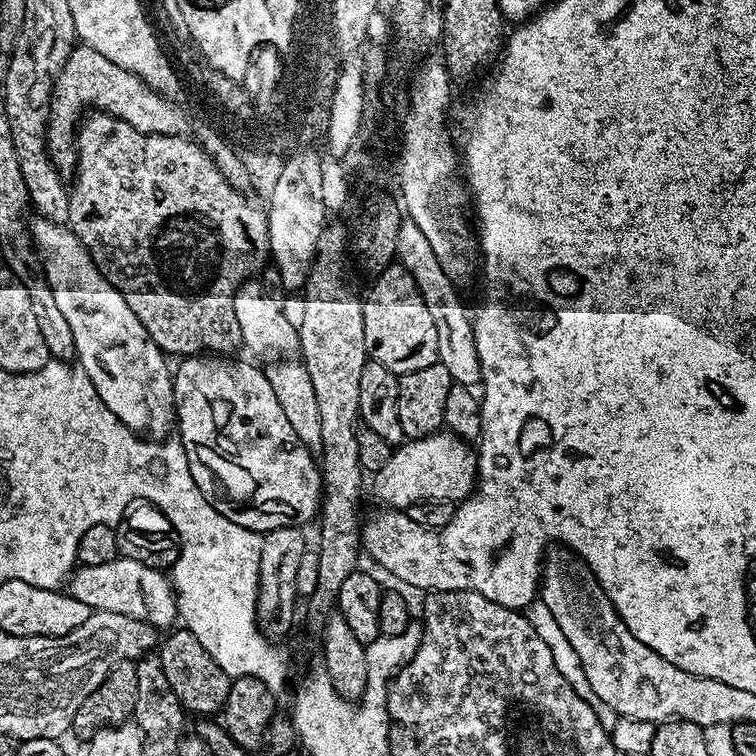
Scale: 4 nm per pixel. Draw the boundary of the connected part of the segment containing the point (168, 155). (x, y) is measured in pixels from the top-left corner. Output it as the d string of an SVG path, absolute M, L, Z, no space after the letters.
M93 111L91 115L87 117L79 125L78 135L76 138L76 171L74 173L74 181L76 180L76 185L71 185L69 198L69 220L67 222L67 227L71 228L72 233L76 235L77 238L82 242L82 246L86 246L86 250L92 256L92 261L98 266L98 270L104 275L115 288L118 289L120 293L126 298L126 302L130 306L130 310L134 310L134 314L138 314L138 318L142 322L142 326L146 326L146 330L150 334L150 338L154 338L154 342L165 354L172 358L187 358L189 356L199 356L201 354L232 354L232 351L236 347L241 347L241 338L238 326L237 315L234 312L234 300L236 291L240 288L241 284L249 278L255 277L257 275L256 271L265 263L266 265L270 260L270 251L268 247L268 214L263 207L260 208L256 204L251 204L246 197L243 196L241 189L237 185L229 184L228 179L220 173L220 167L216 164L216 161L204 151L203 147L199 143L191 144L188 138L184 136L159 136L153 132L139 132L134 126L130 126L126 122L122 122L116 116L110 116L106 112Z

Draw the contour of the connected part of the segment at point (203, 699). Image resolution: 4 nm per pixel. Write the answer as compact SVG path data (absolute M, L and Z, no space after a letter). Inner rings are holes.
M177 627L165 636L168 637L165 640L163 637L158 655L162 662L162 674L166 674L174 694L178 694L178 702L189 713L197 712L195 715L200 718L219 713L230 694L232 680L224 673L222 666L218 666L218 662L206 654L202 642L198 642L198 638L194 638L194 634L190 634L187 628Z

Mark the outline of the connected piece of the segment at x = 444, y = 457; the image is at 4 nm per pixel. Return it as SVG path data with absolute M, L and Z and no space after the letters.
M447 430L417 440L405 439L390 454L386 466L371 477L373 494L392 510L434 500L463 502L473 495L477 479L478 456L473 445Z

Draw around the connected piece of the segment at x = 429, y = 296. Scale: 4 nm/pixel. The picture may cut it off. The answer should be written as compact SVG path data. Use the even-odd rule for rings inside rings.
M407 218L401 219L400 229L396 235L395 255L399 263L414 278L430 314L434 318L434 326L438 326L438 354L439 363L450 370L453 381L464 385L466 388L475 389L481 383L480 363L478 362L478 350L474 342L472 333L472 322L470 312L464 309L464 304L460 301L460 296L456 293L457 285L442 270L434 250L430 247L430 241L426 239L426 234L414 226L414 222Z

